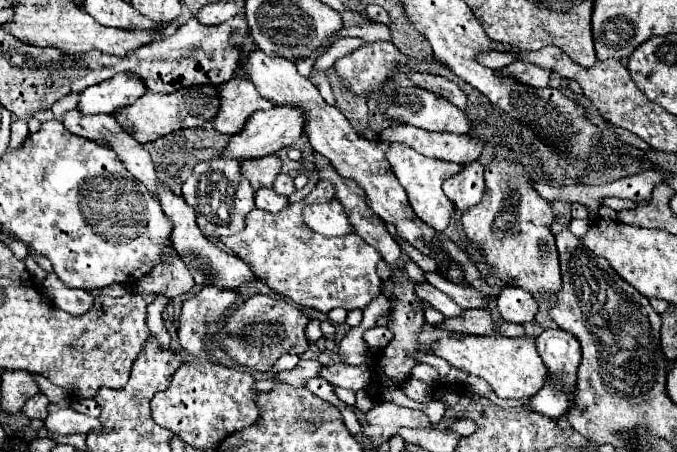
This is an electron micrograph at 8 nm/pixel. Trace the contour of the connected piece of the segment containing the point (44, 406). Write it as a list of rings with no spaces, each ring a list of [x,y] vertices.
[[[36,394],[36,396],[28,398],[28,402],[24,404],[22,412],[30,420],[46,420],[46,416],[48,416],[48,404],[50,404],[50,400],[44,394]]]

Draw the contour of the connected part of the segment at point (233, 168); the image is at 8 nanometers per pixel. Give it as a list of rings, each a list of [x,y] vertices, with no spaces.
[[[214,158],[208,162],[198,162],[190,178],[182,184],[182,196],[188,206],[196,212],[196,224],[208,238],[220,238],[236,234],[246,226],[246,214],[254,208],[256,190],[242,178],[240,160],[236,158]]]

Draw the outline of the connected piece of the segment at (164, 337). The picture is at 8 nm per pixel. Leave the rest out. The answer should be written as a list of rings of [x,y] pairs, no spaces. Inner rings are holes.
[[[164,294],[156,296],[154,302],[148,304],[148,316],[146,316],[146,326],[150,330],[150,336],[158,342],[158,348],[168,348],[170,346],[170,336],[162,320],[162,310],[166,308],[168,298]]]

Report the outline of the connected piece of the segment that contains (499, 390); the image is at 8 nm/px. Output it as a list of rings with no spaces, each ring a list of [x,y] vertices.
[[[524,334],[520,338],[508,336],[460,336],[440,338],[432,344],[436,356],[448,360],[452,366],[484,378],[498,398],[528,398],[536,394],[546,382],[546,366],[536,350],[536,338]]]

